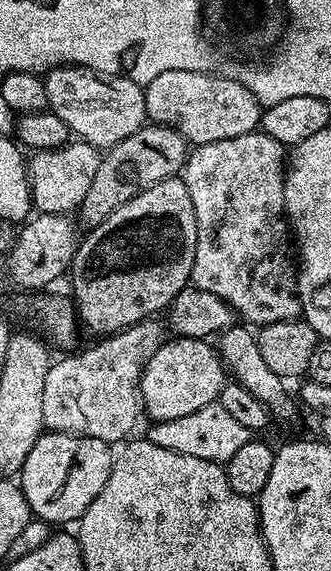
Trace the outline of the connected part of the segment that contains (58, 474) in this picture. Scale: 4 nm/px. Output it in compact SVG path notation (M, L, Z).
M46 430L36 446L32 446L32 454L28 454L24 462L20 473L20 487L26 495L31 513L39 521L45 521L50 526L66 526L69 520L81 520L96 494L104 490L104 482L108 482L112 465L114 456L111 445L100 438Z

